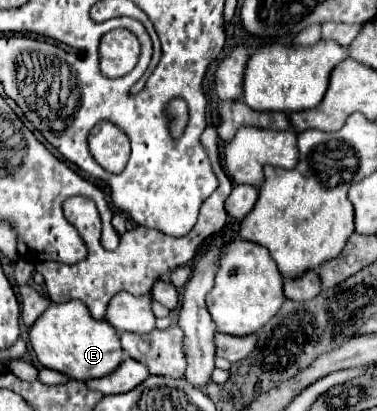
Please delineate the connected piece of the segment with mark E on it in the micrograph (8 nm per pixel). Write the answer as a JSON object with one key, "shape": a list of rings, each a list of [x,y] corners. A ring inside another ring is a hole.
{"shape":[[[81,302],[49,304],[49,308],[31,326],[29,340],[41,366],[57,370],[73,380],[103,378],[125,360],[117,330],[113,330],[105,320],[97,322],[89,318],[89,312]]]}

